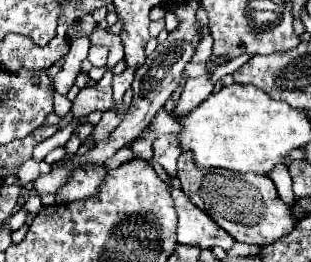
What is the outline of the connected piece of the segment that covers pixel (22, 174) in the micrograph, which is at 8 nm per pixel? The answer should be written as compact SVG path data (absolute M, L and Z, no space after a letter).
M33 158L27 160L21 165L17 175L19 178L19 184L25 187L26 183L34 181L40 175L39 163Z

